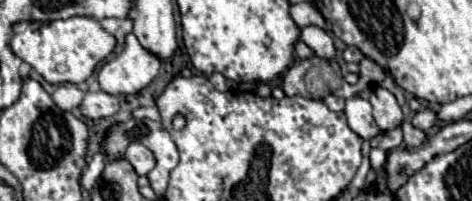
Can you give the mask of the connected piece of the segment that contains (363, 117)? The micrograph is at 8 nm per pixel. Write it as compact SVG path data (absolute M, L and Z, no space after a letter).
M351 97L345 101L345 115L349 127L363 139L373 139L375 135L381 133L377 129L377 123L373 121L373 109L371 103L363 97Z

